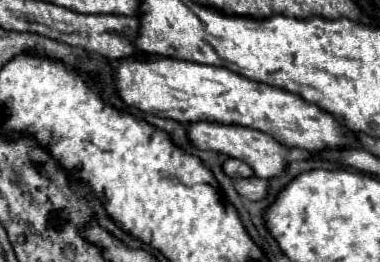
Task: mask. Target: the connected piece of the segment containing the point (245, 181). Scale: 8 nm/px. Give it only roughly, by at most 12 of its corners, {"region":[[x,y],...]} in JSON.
{"region":[[236,178],[234,188],[242,198],[262,200],[264,178]]}

